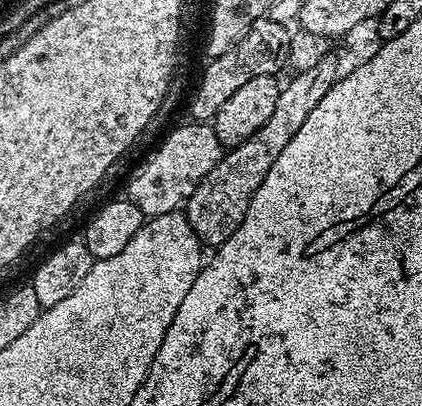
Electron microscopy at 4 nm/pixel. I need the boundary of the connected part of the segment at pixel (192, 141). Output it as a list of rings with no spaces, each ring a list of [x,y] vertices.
[[[208,121],[187,122],[188,123],[182,124],[181,127],[174,128],[152,152],[133,169],[132,176],[128,179],[126,198],[134,205],[138,205],[138,209],[145,217],[165,215],[171,211],[183,208],[198,185],[198,181],[202,181],[202,177],[206,177],[206,173],[210,173],[210,169],[214,169],[214,165],[218,165],[222,148],[216,136],[215,126]]]

